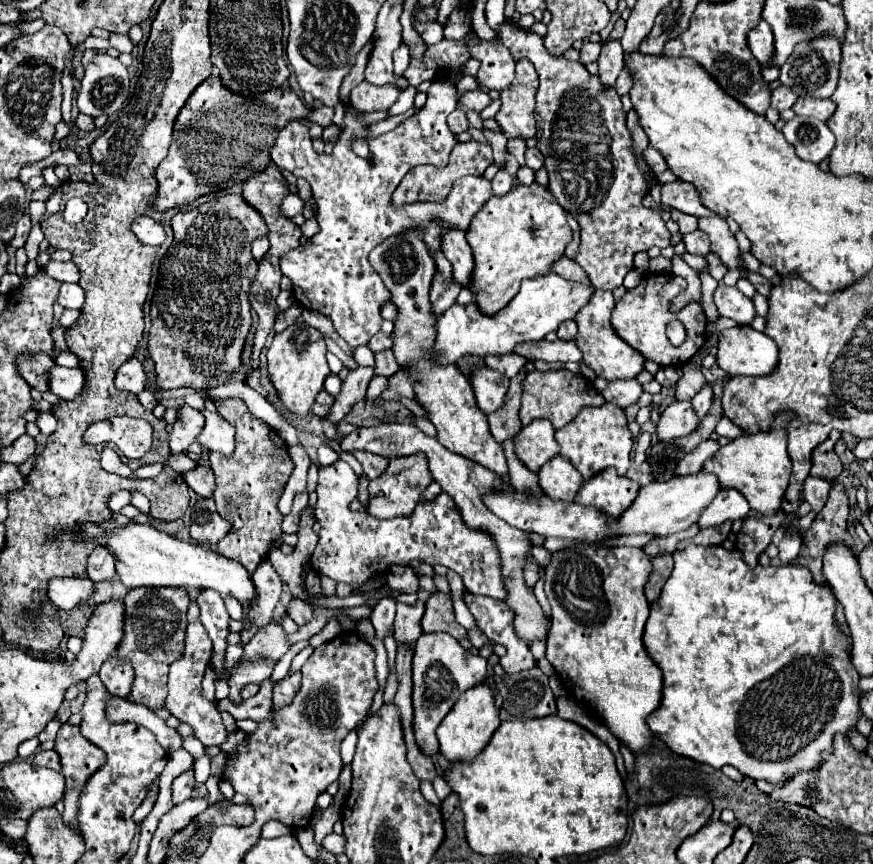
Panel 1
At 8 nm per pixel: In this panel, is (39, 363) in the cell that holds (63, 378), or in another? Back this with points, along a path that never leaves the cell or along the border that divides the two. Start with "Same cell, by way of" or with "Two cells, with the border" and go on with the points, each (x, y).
Two cells, with the border (50, 392), (50, 389), (47, 385), (47, 371), (51, 369), (53, 365), (56, 365)

